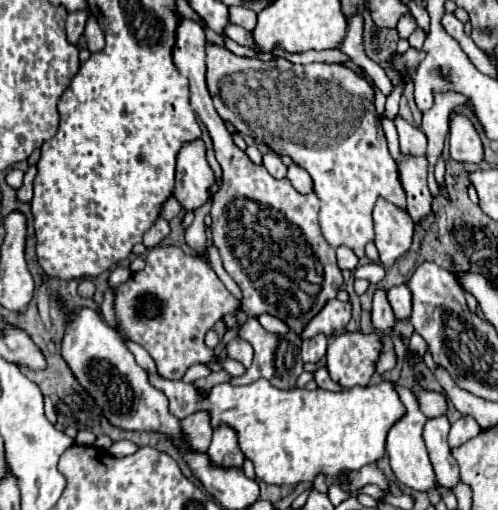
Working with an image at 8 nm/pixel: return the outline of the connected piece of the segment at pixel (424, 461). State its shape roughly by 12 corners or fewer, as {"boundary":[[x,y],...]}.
{"boundary":[[395,385],[405,415],[389,429],[385,451],[403,485],[435,487],[421,437],[425,415],[415,395]]}

